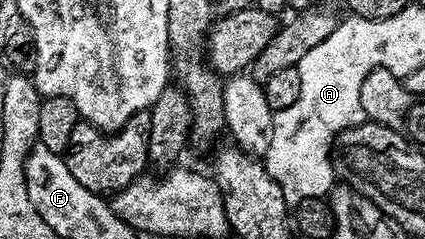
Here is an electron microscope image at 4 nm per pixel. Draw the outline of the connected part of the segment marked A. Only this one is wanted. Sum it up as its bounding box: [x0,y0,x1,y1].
[263,24,375,206]

